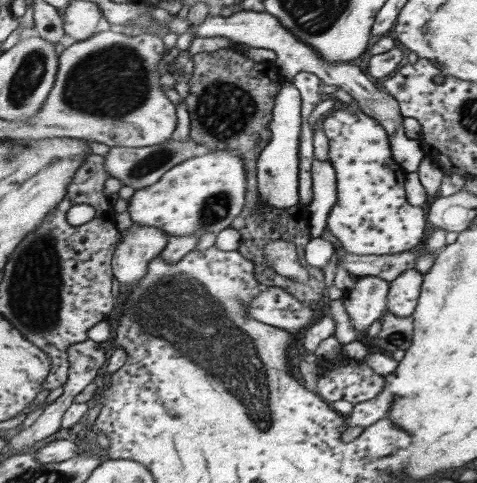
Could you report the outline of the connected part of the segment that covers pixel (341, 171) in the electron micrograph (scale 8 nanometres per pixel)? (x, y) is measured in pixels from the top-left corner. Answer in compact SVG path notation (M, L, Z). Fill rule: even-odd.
M356 103L358 109L355 114L351 115L347 109L339 109L334 111L331 115L326 117L322 123L322 129L327 134L330 141L330 155L329 161L333 164L333 167L337 172L337 201L331 216L328 219L328 229L330 233L335 236L342 245L342 249L349 253L357 255L393 255L393 253L403 253L403 251L416 250L421 247L423 243L423 231L425 231L425 213L421 206L411 205L409 198L407 197L407 174L401 165L395 162L392 146L390 145L390 134L387 133L382 123L377 122L374 118L371 118L369 114L365 114L360 109L360 104Z

